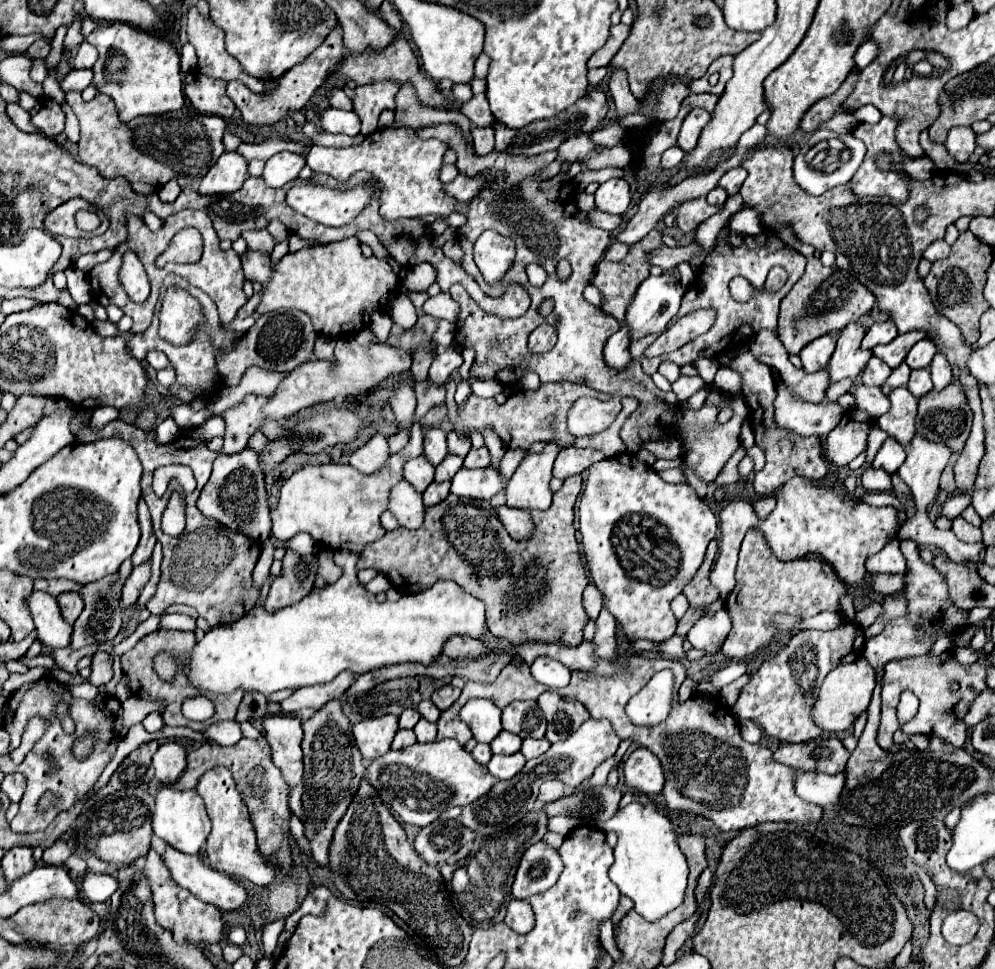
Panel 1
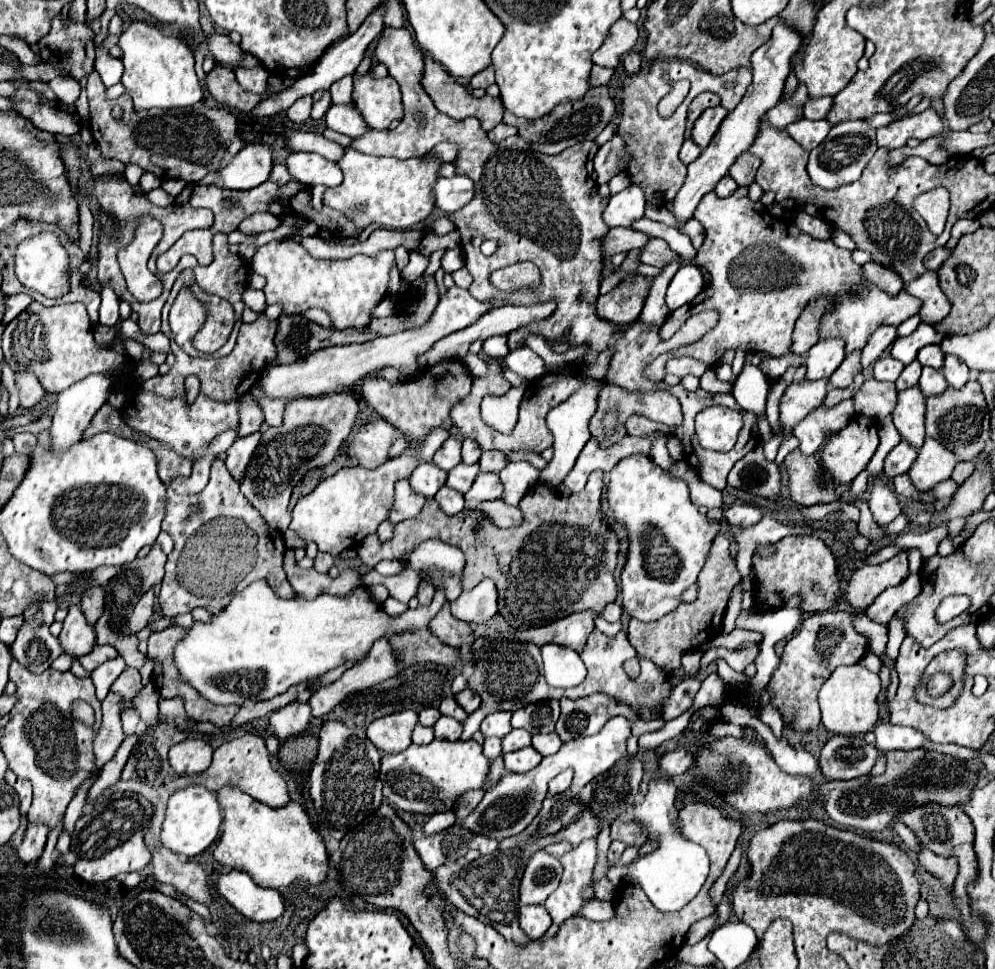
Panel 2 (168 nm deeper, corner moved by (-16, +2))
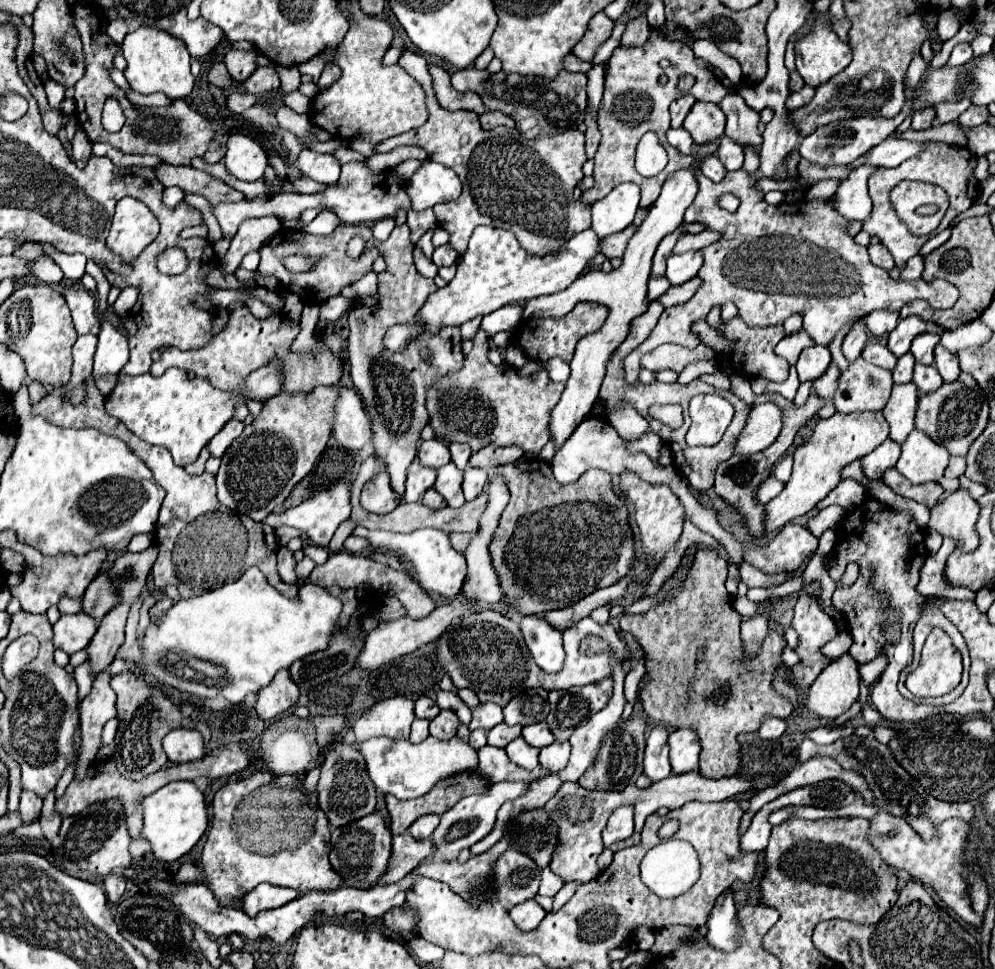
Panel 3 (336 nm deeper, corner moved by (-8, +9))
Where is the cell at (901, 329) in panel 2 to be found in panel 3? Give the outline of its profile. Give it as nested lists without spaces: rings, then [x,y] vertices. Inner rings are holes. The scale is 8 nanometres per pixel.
[[[872,311],[872,315],[864,317],[864,323],[870,335],[882,337],[898,325],[898,319],[900,319],[900,313],[894,313],[894,311]]]

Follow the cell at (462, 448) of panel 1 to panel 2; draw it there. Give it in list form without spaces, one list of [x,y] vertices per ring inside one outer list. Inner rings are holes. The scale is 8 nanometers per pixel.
[[[464,438],[464,442],[462,442],[462,462],[474,464],[474,462],[478,462],[480,454],[482,454],[482,450],[480,450],[478,442],[474,442],[472,438]]]

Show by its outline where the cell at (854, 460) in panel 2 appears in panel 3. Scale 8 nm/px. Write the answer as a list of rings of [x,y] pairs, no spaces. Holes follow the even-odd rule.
[[[862,411],[862,413],[834,413],[830,419],[820,419],[810,441],[796,449],[794,453],[794,469],[790,481],[784,485],[782,493],[766,503],[764,515],[764,533],[772,533],[784,527],[790,519],[796,519],[814,509],[818,501],[822,501],[840,479],[840,471],[844,465],[852,463],[874,451],[888,437],[888,423],[882,411]]]

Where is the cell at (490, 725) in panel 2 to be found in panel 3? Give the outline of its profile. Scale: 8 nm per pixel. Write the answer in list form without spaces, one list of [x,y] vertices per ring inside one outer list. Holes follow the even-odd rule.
[[[480,703],[474,711],[472,711],[472,721],[470,721],[470,731],[482,727],[482,729],[492,729],[498,723],[504,721],[502,715],[502,707],[496,703]]]

